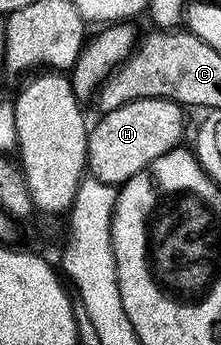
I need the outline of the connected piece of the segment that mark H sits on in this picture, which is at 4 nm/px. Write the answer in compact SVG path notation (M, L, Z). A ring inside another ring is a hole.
M139 98L130 100L113 110L103 111L99 115L100 119L96 123L94 121L91 123L88 131L87 173L111 186L117 188L123 186L125 182L138 176L138 172L142 172L148 169L150 164L154 164L154 160L158 160L158 156L177 149L181 145L180 137L184 134L184 114L186 114L185 107L181 106L179 102L171 102L165 98Z

